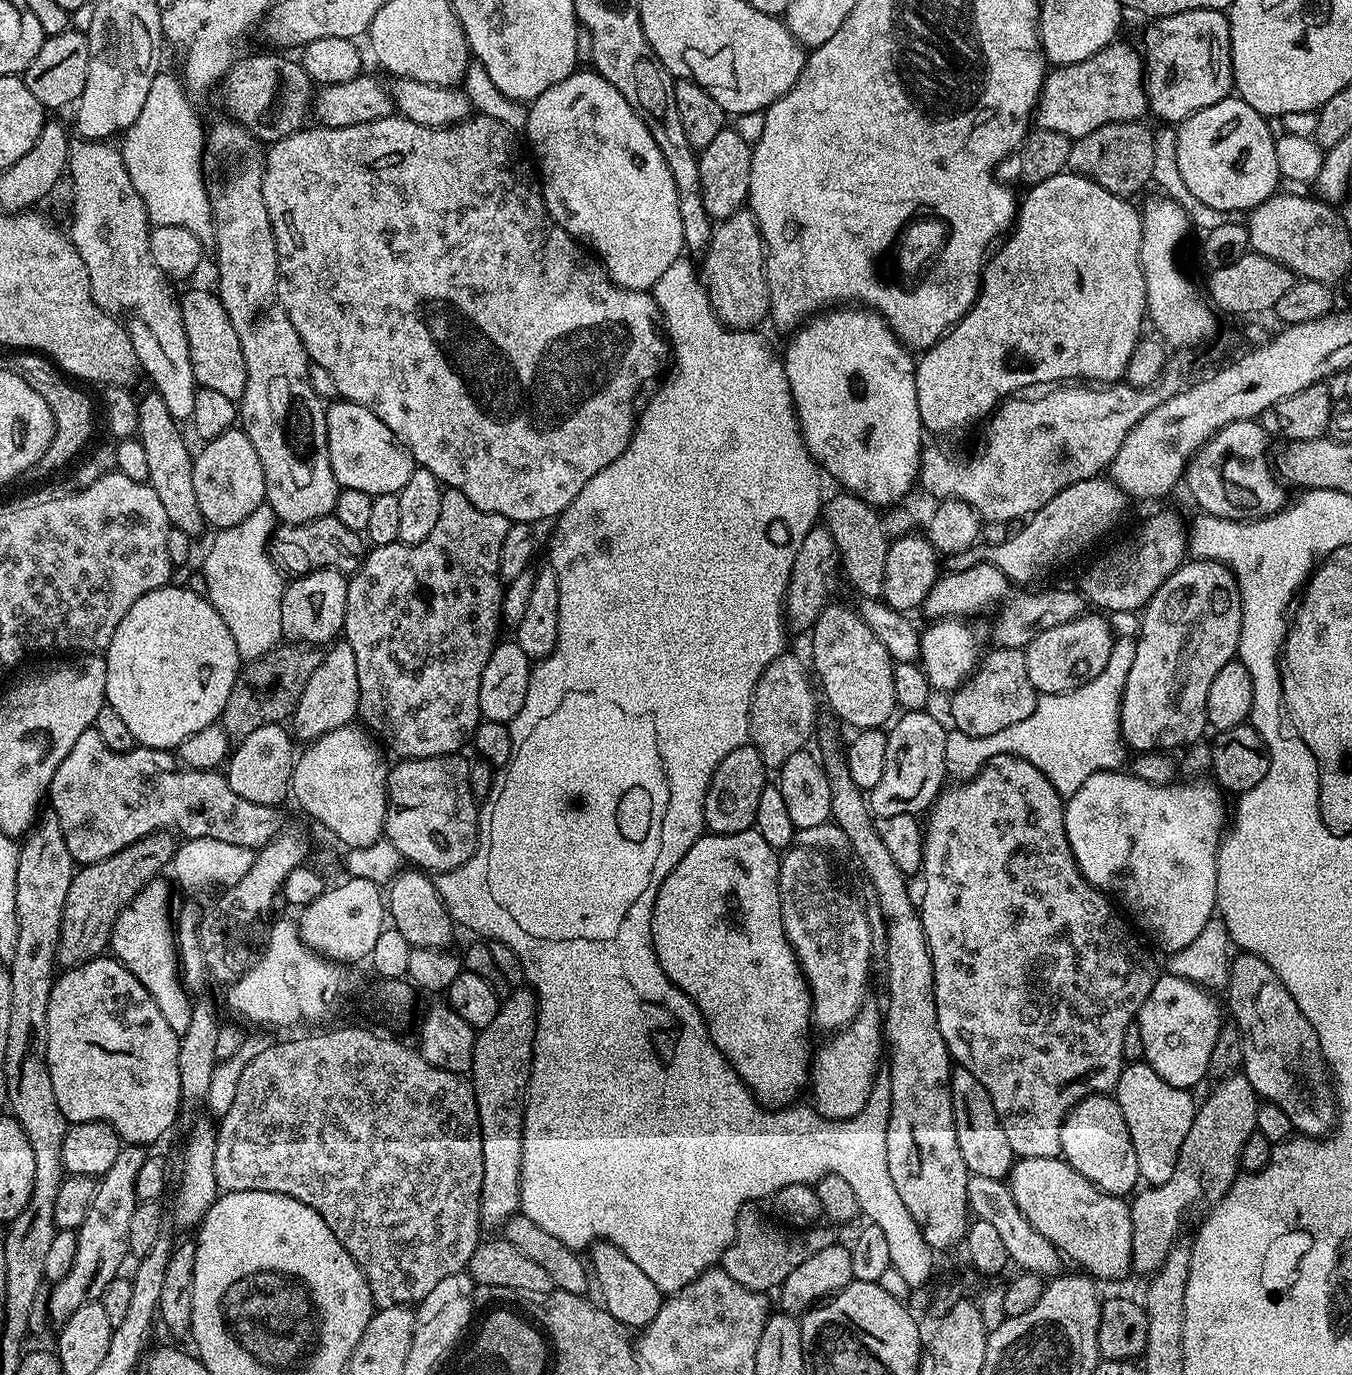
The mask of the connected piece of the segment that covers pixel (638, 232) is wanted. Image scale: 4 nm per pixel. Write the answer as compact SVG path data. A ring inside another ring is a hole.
M577 70L531 101L526 135L534 160L536 155L544 208L552 220L570 233L573 240L595 253L615 284L639 292L655 289L670 262L681 259L685 251L682 210L678 206L674 174L670 174L670 166L666 166L658 142L654 142L630 102L626 102L599 72Z

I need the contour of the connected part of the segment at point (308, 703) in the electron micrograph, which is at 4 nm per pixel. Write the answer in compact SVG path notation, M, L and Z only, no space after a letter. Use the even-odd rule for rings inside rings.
M340 638L327 651L321 655L320 665L316 667L314 674L310 674L310 682L306 682L306 690L302 690L302 698L298 698L296 708L292 711L290 728L297 741L317 740L322 734L352 724L357 719L360 710L360 691L358 662L354 662L354 650L347 640Z

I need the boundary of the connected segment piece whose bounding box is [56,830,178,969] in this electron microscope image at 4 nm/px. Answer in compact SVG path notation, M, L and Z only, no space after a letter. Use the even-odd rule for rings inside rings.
M167 830L151 832L138 842L130 842L130 846L118 850L118 854L110 854L110 858L77 867L73 871L56 951L56 962L61 969L76 968L87 960L105 955L112 927L120 912L151 880L163 873L160 872L163 868L165 871L171 865L177 847L178 840L173 833Z

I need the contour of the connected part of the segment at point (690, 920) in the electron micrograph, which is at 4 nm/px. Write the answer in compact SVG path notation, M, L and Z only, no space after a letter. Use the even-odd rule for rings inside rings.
M754 830L718 836L715 834L701 835L700 839L686 850L686 854L670 870L670 874L662 882L662 886L656 895L654 910L652 911L652 945L656 961L662 966L666 978L674 982L674 986L682 989L688 997L698 1006L698 1010L704 1016L704 1025L708 1028L710 1038L714 1046L718 1046L720 1053L730 1062L730 1066L742 1078L753 1096L761 1105L771 1106L773 1109L791 1105L797 1099L800 1091L807 1089L810 1084L810 1065L814 1055L813 1045L808 1045L808 1031L813 1031L812 1023L812 995L808 989L808 983L804 972L796 961L794 950L784 933L782 926L782 910L780 909L780 856L777 849L771 848Z

